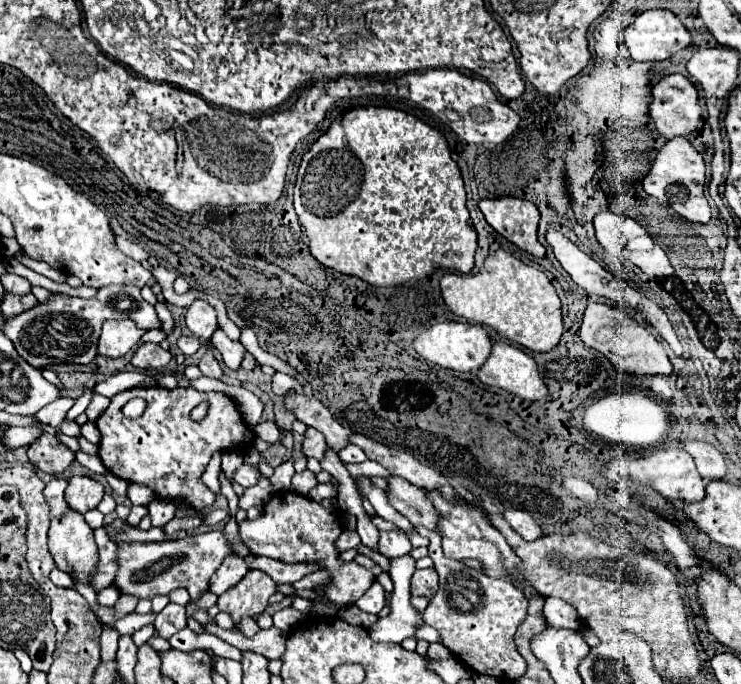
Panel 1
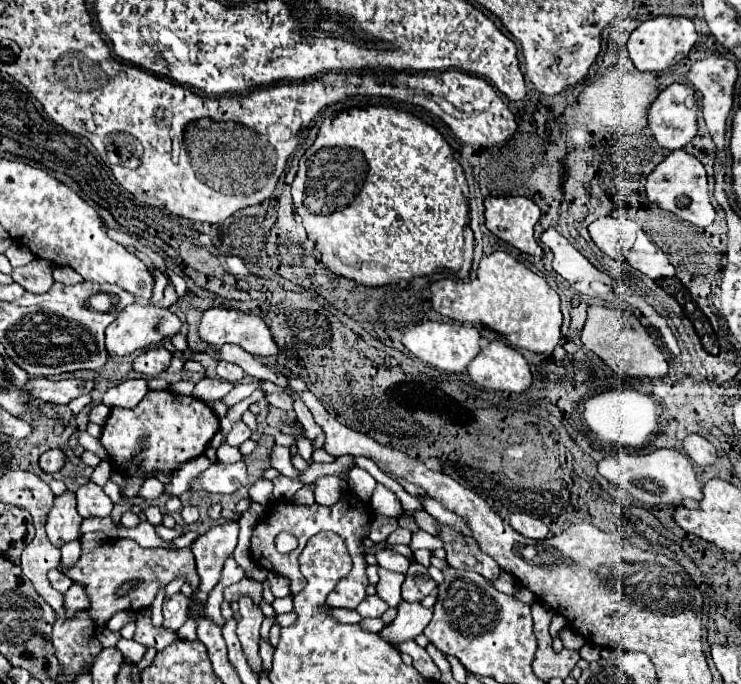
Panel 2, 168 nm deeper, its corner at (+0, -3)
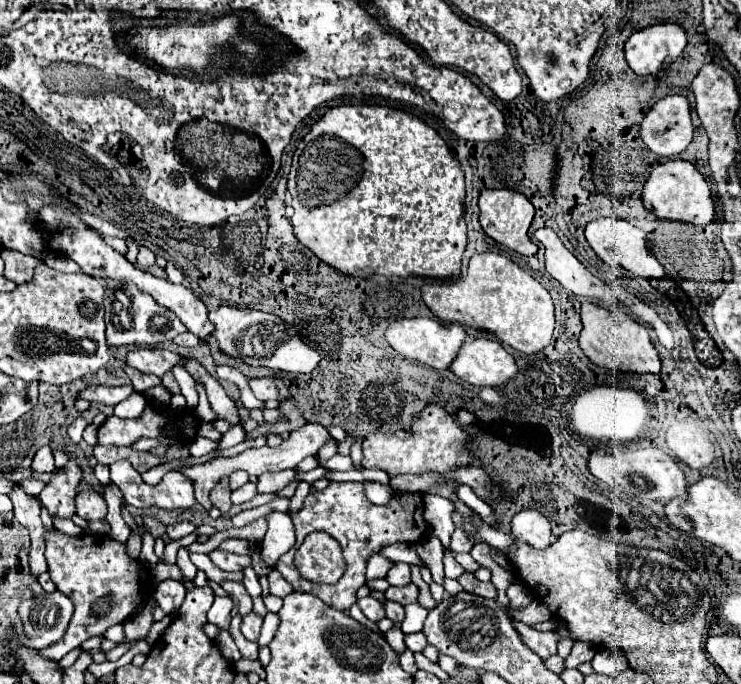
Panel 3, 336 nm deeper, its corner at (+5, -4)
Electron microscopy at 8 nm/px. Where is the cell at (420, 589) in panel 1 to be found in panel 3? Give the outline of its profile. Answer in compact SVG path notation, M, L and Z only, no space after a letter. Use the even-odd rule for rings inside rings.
M413 582L407 584L407 586L401 586L401 588L389 586L387 592L385 592L385 598L387 598L387 600L399 602L399 604L403 604L403 606L417 602L417 596L419 596L419 588L417 588Z

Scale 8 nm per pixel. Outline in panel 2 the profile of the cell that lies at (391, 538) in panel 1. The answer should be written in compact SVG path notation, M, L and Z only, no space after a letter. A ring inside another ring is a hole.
M382 549L382 551L378 551L378 553L376 553L376 559L378 559L378 565L380 565L382 569L396 571L396 573L402 573L402 575L406 575L406 569L410 567L410 561L408 561L404 555L400 555L400 553L392 551L392 549Z

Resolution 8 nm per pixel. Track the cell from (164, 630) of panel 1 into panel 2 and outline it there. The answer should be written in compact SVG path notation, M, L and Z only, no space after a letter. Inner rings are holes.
M180 591L174 593L170 599L164 601L164 627L178 631L186 621L186 613L188 613L188 597L184 597Z

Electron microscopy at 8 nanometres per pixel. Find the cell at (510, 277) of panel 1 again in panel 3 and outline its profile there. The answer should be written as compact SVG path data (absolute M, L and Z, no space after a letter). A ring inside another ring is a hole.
M475 254L469 262L467 278L451 284L425 284L423 300L437 318L497 334L499 342L523 354L541 352L551 344L555 316L549 292L531 274L501 254Z

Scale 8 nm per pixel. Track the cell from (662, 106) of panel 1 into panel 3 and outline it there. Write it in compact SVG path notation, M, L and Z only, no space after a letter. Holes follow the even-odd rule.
M683 94L657 100L641 122L641 138L657 156L673 158L683 152L693 138L689 100Z

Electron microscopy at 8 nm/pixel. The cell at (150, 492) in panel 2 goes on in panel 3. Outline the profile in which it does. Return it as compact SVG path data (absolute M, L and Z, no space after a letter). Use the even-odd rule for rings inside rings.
M129 460L113 462L109 468L111 468L111 482L119 486L119 490L125 496L125 502L135 508L159 506L175 510L175 508L191 508L195 504L195 486L181 472L169 472L157 486L149 486L147 482L143 482L143 478L131 466Z

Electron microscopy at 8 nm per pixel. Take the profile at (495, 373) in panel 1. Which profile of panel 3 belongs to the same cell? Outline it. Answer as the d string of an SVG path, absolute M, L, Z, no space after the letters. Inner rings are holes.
M477 338L473 342L465 342L453 360L451 372L473 386L497 388L515 378L519 368L515 358L497 340Z

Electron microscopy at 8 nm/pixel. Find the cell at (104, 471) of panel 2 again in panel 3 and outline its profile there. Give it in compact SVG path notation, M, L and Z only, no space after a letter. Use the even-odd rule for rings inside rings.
M69 460L61 472L53 474L45 490L39 494L39 500L47 508L49 516L73 518L79 480L81 480L81 468L77 466L75 460Z

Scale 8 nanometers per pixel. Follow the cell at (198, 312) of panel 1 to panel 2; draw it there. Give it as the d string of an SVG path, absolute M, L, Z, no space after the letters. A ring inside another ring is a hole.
M212 307L212 309L206 309L204 315L202 315L202 321L200 321L200 337L204 341L208 341L210 345L214 347L222 347L226 343L232 343L232 345L238 345L240 349L252 353L252 355L258 355L258 357L270 357L270 355L280 355L280 347L276 345L274 337L272 337L272 331L268 329L268 325L264 323L262 317L256 317L256 315L250 315L250 313L242 313L242 311L236 311L236 309L226 309L226 307Z

